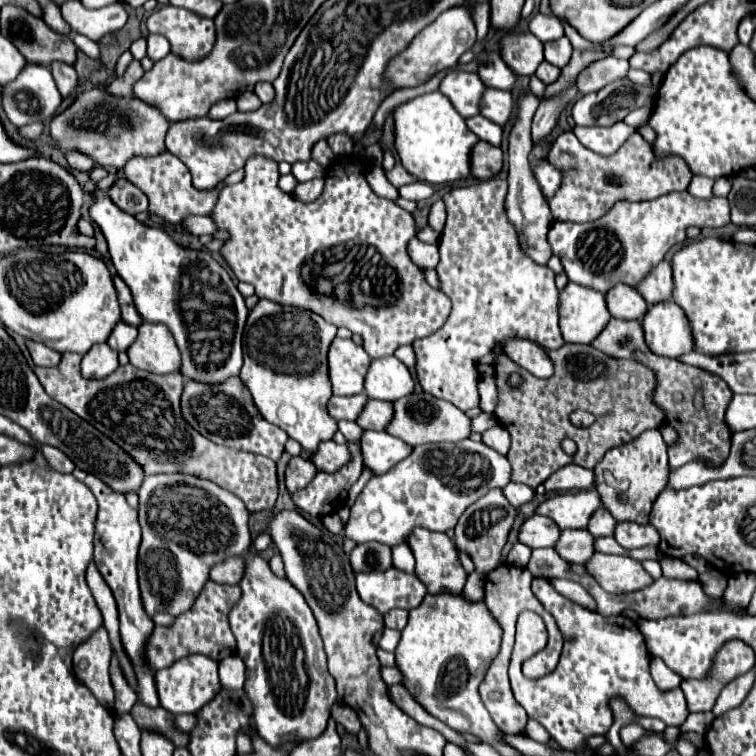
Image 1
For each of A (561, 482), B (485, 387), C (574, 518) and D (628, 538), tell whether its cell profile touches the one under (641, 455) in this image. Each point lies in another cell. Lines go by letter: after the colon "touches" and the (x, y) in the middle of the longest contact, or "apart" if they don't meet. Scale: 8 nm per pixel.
A: touches (594, 479)
B: apart
C: touches (598, 495)
D: touches (633, 522)

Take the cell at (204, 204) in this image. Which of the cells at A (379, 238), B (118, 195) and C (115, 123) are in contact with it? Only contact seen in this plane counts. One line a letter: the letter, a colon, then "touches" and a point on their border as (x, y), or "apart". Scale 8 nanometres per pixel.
A: touches (215, 201)
B: touches (138, 189)
C: touches (142, 156)

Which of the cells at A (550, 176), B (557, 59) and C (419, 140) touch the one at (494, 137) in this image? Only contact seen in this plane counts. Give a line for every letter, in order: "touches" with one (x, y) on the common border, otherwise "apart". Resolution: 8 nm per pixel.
A: apart
B: apart
C: touches (470, 130)

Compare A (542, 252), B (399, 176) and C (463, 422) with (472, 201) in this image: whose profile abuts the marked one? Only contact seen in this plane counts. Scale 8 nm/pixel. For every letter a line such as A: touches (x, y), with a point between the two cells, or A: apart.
A: touches (516, 228)
B: apart
C: touches (445, 400)

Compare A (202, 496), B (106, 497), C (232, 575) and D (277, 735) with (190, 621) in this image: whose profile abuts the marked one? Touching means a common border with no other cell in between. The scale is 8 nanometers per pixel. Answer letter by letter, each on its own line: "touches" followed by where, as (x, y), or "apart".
A: touches (194, 600)
B: touches (146, 648)
C: touches (223, 583)
D: touches (228, 618)

